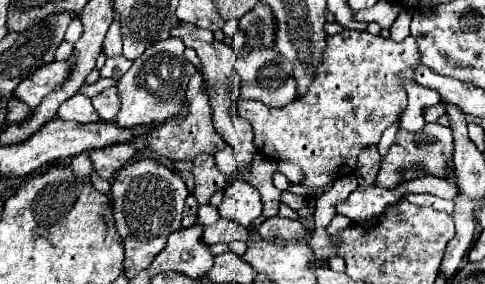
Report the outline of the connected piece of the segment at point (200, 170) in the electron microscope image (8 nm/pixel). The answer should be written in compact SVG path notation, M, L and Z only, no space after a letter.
M202 153L194 159L194 181L196 181L194 197L198 199L200 205L206 205L216 191L224 189L230 183L228 175L222 175L218 171L214 157L208 153Z

